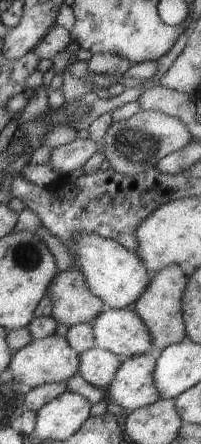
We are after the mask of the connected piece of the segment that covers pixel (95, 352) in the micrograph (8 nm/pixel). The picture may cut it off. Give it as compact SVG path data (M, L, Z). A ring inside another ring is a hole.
M96 346L82 352L78 362L78 373L97 388L108 388L123 358L107 349Z

